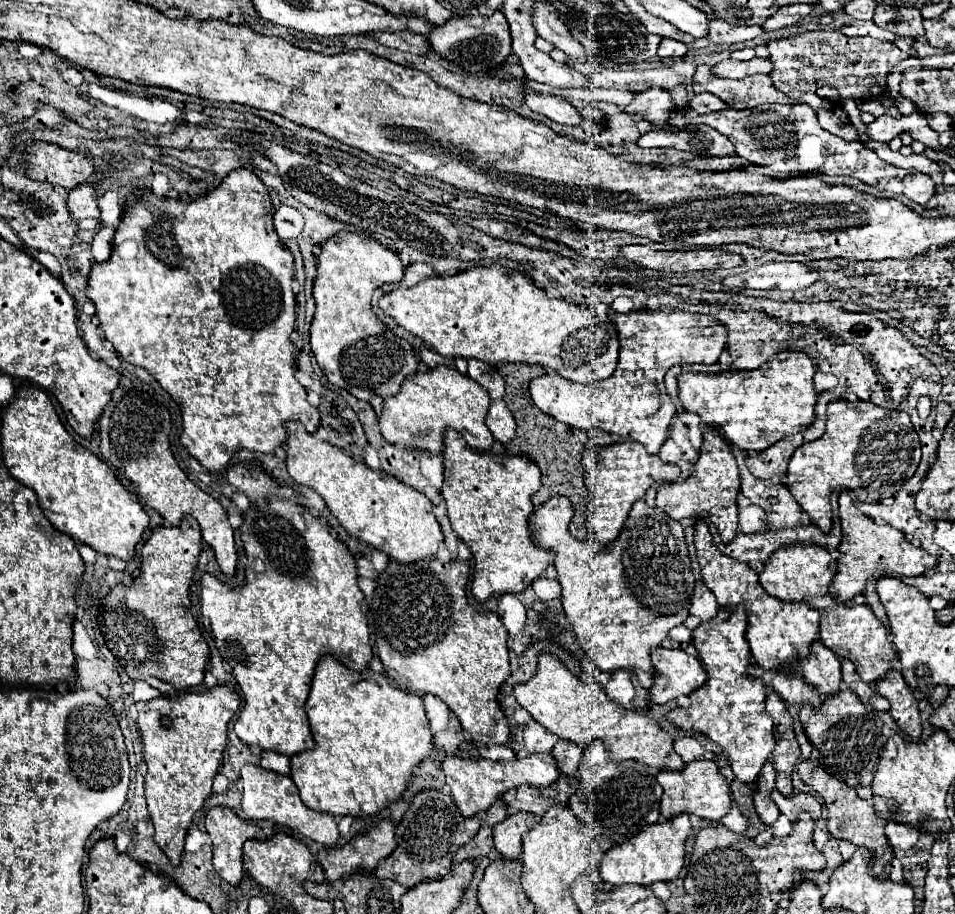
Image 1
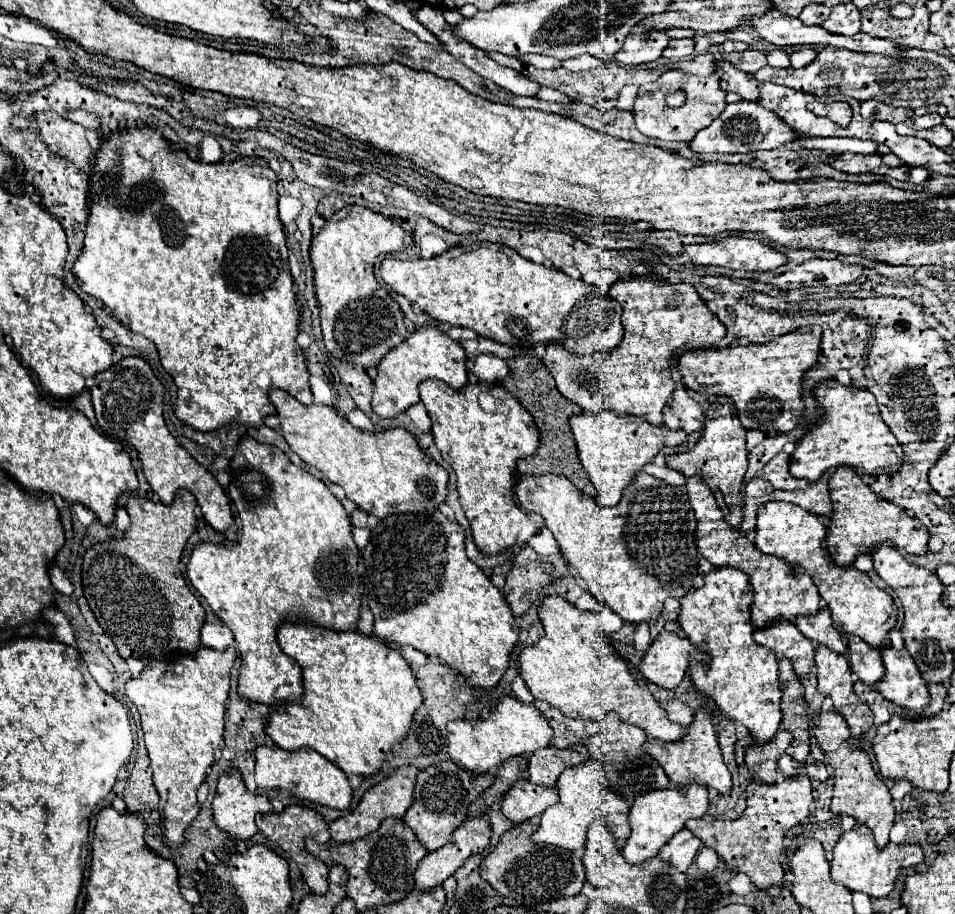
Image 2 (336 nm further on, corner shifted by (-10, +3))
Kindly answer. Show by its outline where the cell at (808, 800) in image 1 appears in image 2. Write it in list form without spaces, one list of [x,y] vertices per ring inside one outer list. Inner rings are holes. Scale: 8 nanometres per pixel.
[[[782,754],[778,760],[778,768],[784,776],[796,776],[796,774],[804,774],[804,766],[800,762],[796,762],[790,754]]]

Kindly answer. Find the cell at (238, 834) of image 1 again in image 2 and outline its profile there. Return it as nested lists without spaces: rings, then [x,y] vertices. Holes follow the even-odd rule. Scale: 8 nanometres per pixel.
[[[230,768],[226,770],[220,778],[218,778],[218,788],[216,788],[216,796],[212,800],[212,812],[214,812],[214,820],[218,824],[218,828],[222,828],[224,832],[230,834],[230,838],[234,840],[248,840],[256,834],[256,814],[270,814],[272,812],[272,804],[264,794],[256,794],[250,792],[240,776],[238,770]]]

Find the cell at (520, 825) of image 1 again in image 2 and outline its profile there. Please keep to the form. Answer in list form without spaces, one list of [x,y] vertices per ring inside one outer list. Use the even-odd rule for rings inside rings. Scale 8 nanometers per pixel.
[[[522,778],[502,798],[502,812],[504,816],[520,824],[528,818],[538,818],[548,806],[558,802],[556,788],[538,788],[530,780]]]

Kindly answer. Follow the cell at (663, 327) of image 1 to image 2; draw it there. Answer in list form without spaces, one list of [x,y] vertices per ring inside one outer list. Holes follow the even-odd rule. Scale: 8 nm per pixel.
[[[646,264],[644,276],[618,280],[610,288],[624,312],[624,338],[612,352],[598,352],[592,356],[576,356],[558,344],[546,346],[544,366],[556,380],[562,396],[572,400],[584,412],[612,410],[618,414],[634,414],[646,422],[660,426],[662,410],[674,392],[668,360],[678,348],[710,348],[724,338],[724,324],[706,308],[692,284],[670,284],[652,276]]]

